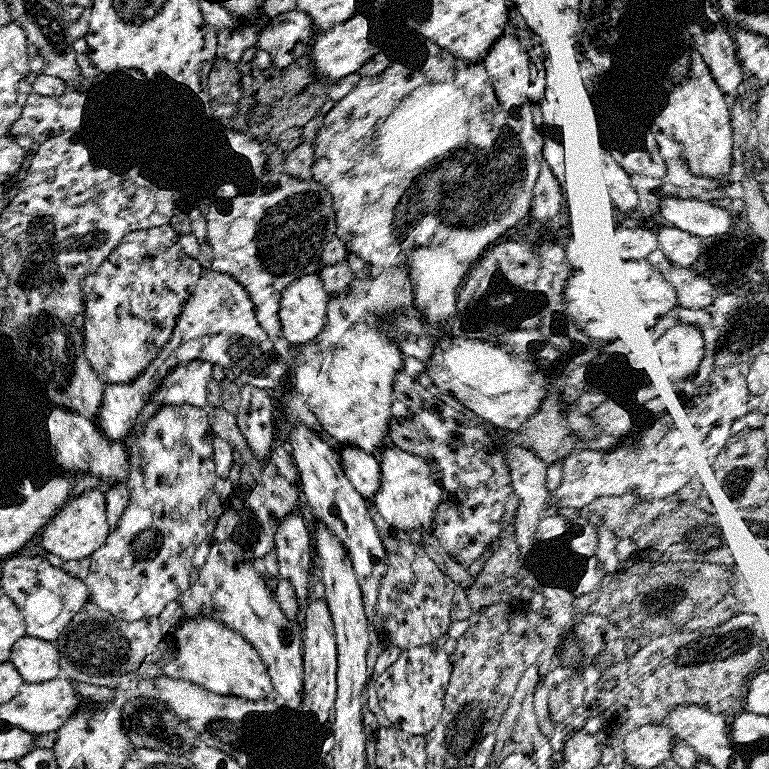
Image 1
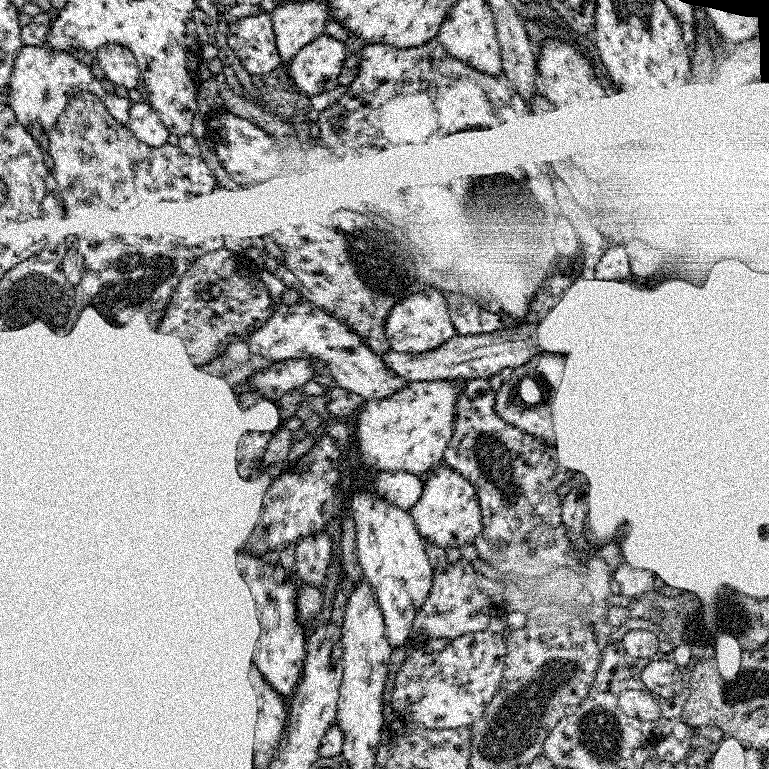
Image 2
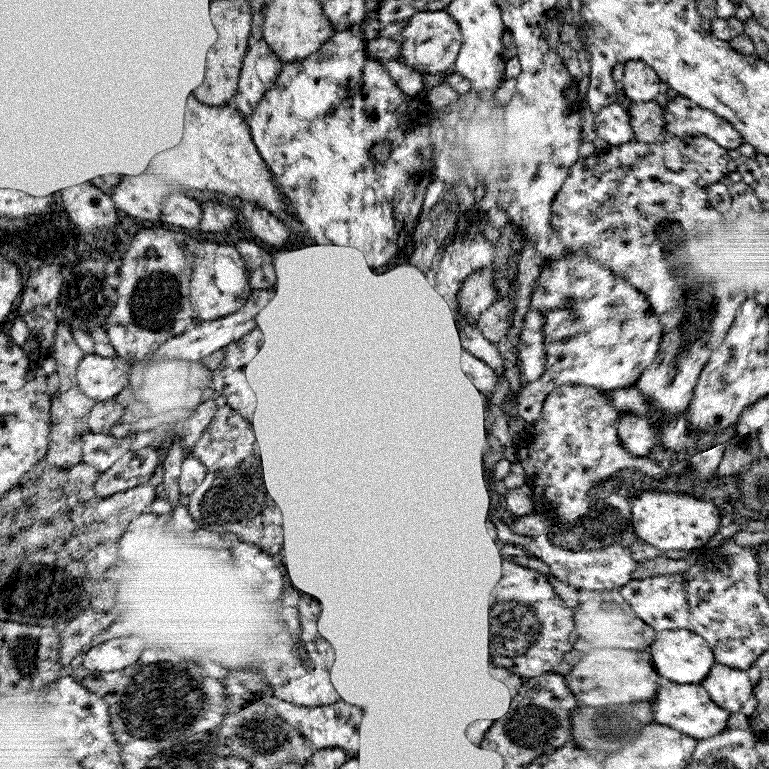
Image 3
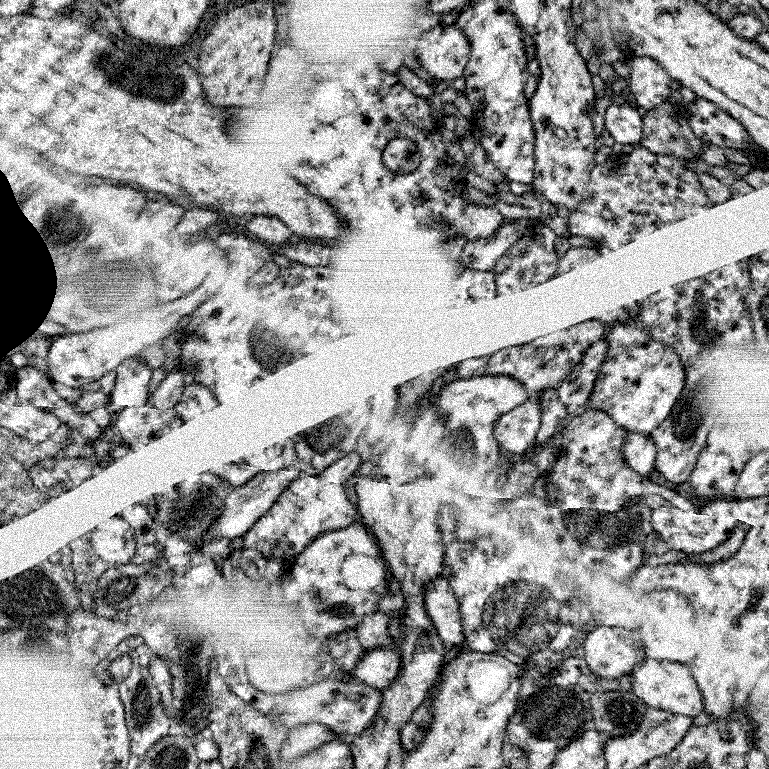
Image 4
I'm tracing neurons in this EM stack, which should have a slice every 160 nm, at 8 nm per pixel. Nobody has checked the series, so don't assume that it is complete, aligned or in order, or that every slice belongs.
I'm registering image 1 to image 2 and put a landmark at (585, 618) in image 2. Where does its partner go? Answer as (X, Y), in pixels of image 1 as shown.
(528, 615)

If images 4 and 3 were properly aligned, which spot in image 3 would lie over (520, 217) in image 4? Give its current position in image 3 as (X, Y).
(479, 235)

